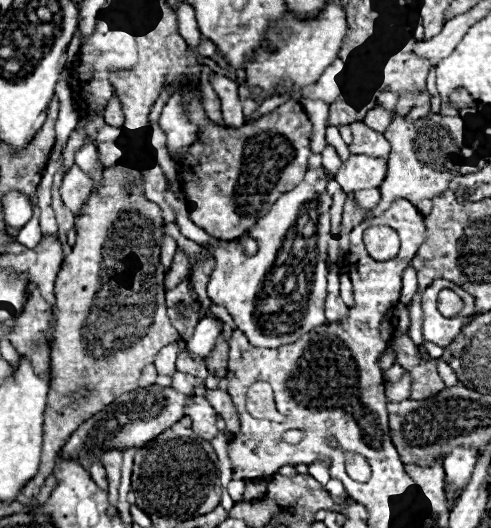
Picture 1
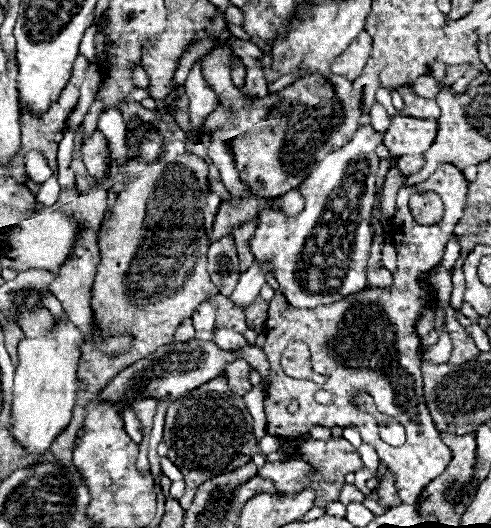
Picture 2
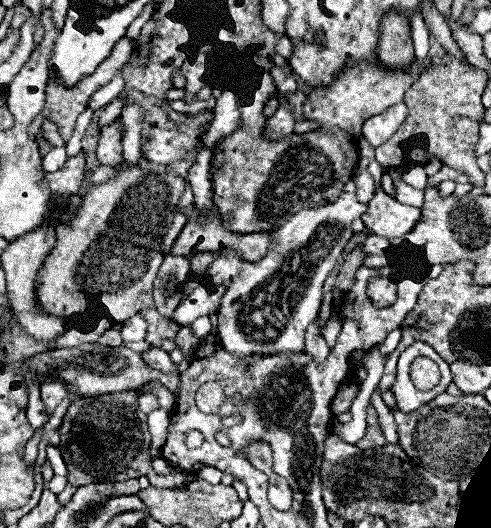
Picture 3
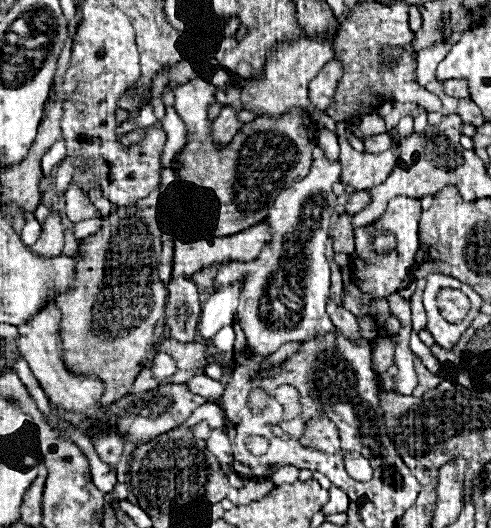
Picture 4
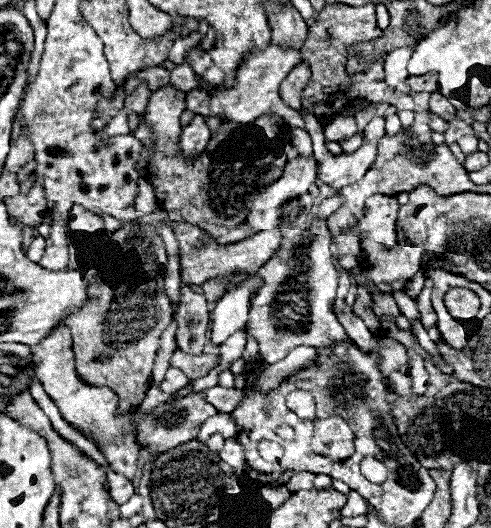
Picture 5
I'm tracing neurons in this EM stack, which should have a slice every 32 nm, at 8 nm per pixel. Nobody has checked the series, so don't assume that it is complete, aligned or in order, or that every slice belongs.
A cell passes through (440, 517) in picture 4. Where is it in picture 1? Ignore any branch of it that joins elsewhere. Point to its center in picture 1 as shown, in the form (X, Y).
(459, 462)

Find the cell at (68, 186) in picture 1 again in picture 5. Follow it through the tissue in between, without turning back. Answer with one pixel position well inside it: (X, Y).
(82, 222)

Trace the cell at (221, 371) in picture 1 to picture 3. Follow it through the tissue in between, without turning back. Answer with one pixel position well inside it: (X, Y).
(185, 341)

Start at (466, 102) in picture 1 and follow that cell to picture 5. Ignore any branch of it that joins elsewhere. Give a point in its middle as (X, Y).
(428, 84)

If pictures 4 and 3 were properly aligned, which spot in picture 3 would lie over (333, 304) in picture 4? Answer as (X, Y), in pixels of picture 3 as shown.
(313, 332)

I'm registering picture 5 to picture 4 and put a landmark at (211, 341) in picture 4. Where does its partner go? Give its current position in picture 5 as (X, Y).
(221, 350)

